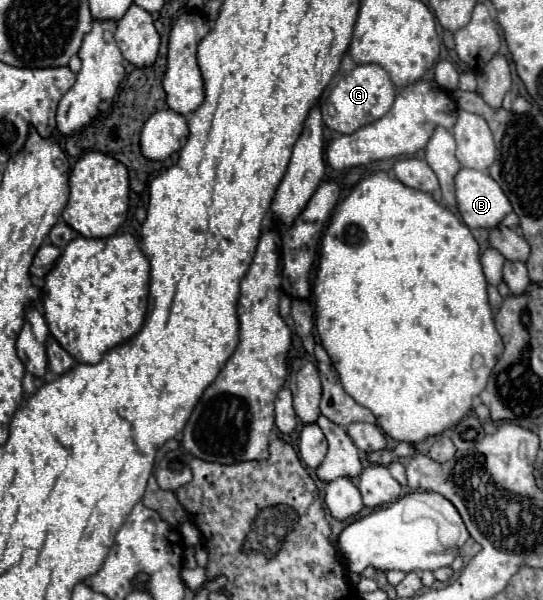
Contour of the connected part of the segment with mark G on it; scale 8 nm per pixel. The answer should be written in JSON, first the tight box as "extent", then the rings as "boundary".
{"extent":[321,64,395,134],"boundary":[[[379,64],[355,66],[329,90],[325,102],[321,104],[323,124],[339,134],[353,134],[361,126],[379,120],[391,108],[393,100],[395,100],[395,86],[389,74]]]}

